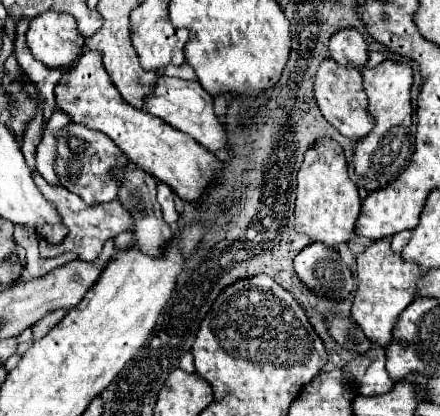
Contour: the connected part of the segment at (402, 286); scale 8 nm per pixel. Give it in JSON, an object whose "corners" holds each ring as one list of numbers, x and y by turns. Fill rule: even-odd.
{"corners":[[390,237,380,239,372,247,368,247,356,261,358,261,358,291,352,305,352,319,362,327,362,331,374,345,388,347,400,313,416,297,416,283,422,277,422,271,418,265,402,261,400,253,394,253,390,249]]}

